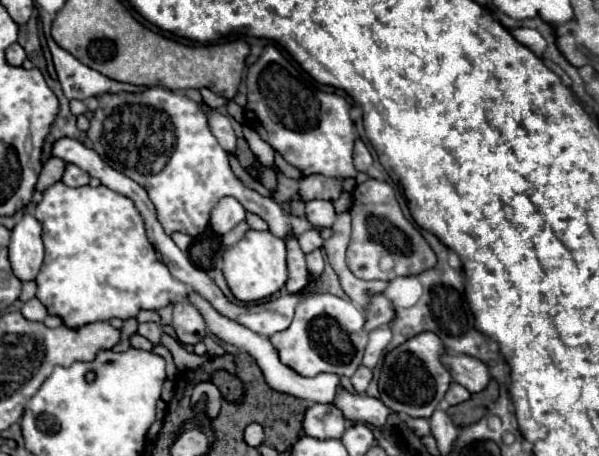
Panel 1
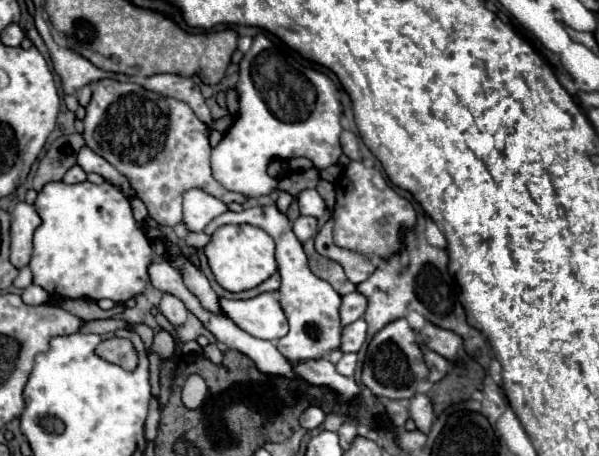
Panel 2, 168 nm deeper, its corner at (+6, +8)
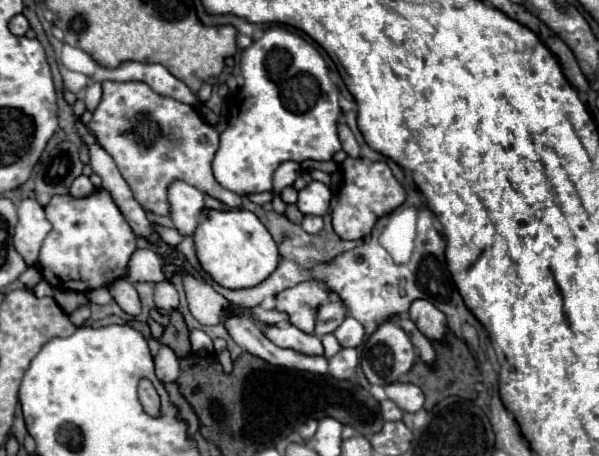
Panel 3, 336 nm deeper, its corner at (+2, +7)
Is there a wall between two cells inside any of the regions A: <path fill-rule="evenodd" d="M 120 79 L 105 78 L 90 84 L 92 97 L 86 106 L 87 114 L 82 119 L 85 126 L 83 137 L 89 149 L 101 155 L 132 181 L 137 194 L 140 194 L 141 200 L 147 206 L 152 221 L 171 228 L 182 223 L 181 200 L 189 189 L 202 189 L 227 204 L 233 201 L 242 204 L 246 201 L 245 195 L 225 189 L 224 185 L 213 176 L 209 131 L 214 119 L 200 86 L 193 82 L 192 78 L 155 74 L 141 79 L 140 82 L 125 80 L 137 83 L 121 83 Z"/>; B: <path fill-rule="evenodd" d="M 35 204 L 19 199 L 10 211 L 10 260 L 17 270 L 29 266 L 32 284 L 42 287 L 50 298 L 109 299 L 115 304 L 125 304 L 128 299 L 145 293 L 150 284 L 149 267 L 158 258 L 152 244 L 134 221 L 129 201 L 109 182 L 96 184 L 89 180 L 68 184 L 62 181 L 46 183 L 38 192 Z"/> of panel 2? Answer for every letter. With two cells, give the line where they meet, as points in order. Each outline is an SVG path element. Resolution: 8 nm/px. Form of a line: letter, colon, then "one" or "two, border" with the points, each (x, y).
A: two, border (140, 82), (148, 89), (182, 100), (209, 126)
B: two, border (34, 205), (34, 209), (40, 219), (40, 224), (32, 234), (32, 250), (28, 265)

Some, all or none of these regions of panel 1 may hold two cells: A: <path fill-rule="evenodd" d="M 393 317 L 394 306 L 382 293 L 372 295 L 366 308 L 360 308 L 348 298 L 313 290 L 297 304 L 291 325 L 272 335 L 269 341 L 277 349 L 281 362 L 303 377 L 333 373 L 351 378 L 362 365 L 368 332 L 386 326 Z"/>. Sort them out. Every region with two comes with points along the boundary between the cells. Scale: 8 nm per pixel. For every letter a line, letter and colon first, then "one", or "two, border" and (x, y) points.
A: two, border (364, 308), (365, 322), (362, 327), (367, 332)

